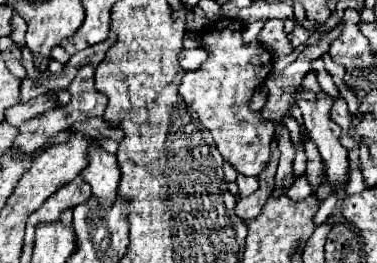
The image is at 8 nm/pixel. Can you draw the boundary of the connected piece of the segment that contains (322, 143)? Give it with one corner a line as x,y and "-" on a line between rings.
315,72
305,78
305,86
309,86
309,90
313,90
317,94
317,102
307,102
307,100
301,100
297,102
297,106
301,108
303,112
303,124
305,128
309,130
309,136
313,142
317,142
319,150
321,150
321,156
323,156
323,162
325,162
325,168
327,168
327,180
331,184
333,190
339,190
339,188
345,188
347,182
349,182
349,158
347,158
347,148
341,144
341,128
331,120
329,116
329,110
331,110
331,104
333,104
333,98
327,96
319,84
317,84
317,76

